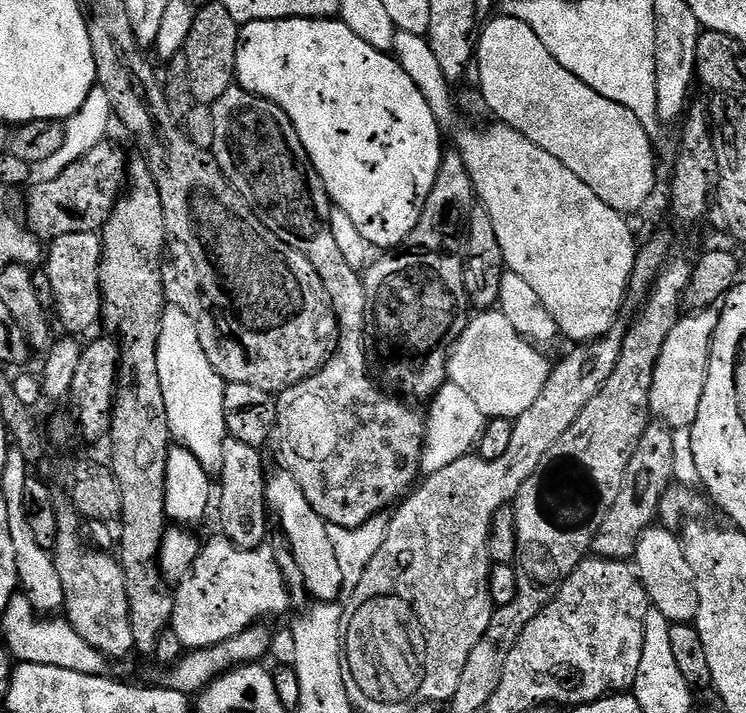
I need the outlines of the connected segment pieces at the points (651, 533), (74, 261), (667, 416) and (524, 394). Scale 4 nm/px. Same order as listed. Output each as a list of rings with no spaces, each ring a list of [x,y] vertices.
[[[663,526],[646,529],[636,547],[634,567],[644,584],[651,607],[657,608],[672,624],[691,624],[695,621],[698,590],[694,570],[690,570],[681,537],[673,529]]]
[[[95,232],[62,234],[62,238],[51,241],[46,252],[46,269],[55,288],[54,316],[64,323],[65,333],[81,334],[101,319],[100,263],[103,257],[104,241]]]
[[[719,307],[701,308],[681,315],[674,330],[670,330],[670,338],[666,338],[662,354],[658,354],[658,366],[650,386],[648,407],[659,423],[667,424],[673,430],[691,428],[698,418],[698,406],[702,406],[702,390],[706,390],[712,339],[718,330],[719,321]]]
[[[484,310],[469,319],[466,330],[453,344],[448,358],[448,380],[470,394],[484,417],[515,421],[516,417],[526,414],[534,402],[538,402],[542,386],[546,386],[548,375],[552,373],[553,365],[548,364],[547,358],[540,352],[543,351],[537,345],[531,344],[526,337],[518,334],[518,330],[514,330],[514,326],[510,326],[510,321],[501,312]]]

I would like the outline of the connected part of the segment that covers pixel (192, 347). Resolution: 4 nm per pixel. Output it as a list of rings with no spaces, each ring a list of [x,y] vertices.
[[[179,306],[165,307],[164,317],[160,319],[158,379],[162,382],[162,398],[166,398],[166,418],[170,422],[170,430],[179,447],[190,450],[198,458],[198,462],[202,462],[202,470],[206,470],[209,476],[219,477],[222,470],[224,443],[230,438],[224,413],[226,382],[214,370],[214,366],[210,366],[210,358],[206,358],[206,350],[202,350],[202,342],[194,318]]]

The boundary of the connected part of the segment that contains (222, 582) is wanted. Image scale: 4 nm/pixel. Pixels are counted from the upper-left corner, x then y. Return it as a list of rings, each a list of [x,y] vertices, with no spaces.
[[[216,534],[209,544],[207,541],[201,547],[199,558],[194,562],[188,577],[179,581],[174,595],[176,601],[170,631],[178,634],[182,646],[186,650],[209,648],[226,642],[230,638],[242,634],[247,628],[259,625],[263,621],[260,620],[263,616],[280,616],[287,608],[290,608],[288,587],[276,561],[275,547],[240,548],[234,542],[226,539],[223,534]]]

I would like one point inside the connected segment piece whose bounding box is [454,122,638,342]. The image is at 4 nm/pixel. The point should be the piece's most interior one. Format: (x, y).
(578, 254)

